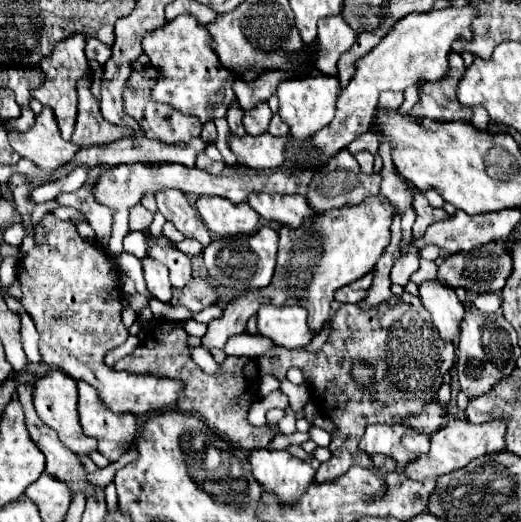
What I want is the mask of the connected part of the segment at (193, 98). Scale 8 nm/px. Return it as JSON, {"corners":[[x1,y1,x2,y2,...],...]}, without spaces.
{"corners":[[177,16,165,26,153,30,143,40,143,52,149,56,151,64,159,70,159,80,153,88,153,100,171,104,183,114,197,116,203,124,225,116,227,108,235,100,233,82,235,76,223,68,217,54,213,52,209,32,193,16]]}

